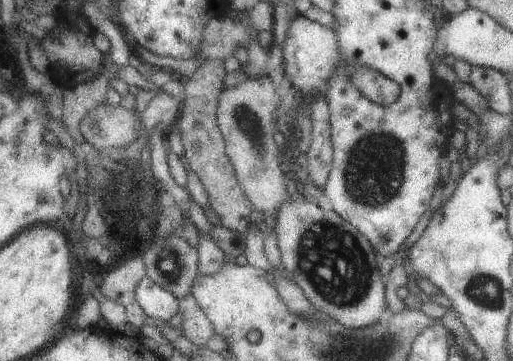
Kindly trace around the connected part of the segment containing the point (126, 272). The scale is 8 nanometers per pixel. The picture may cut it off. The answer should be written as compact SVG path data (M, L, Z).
M142 257L124 259L118 267L111 267L99 285L99 291L120 305L130 305L135 300L135 286L146 275Z

